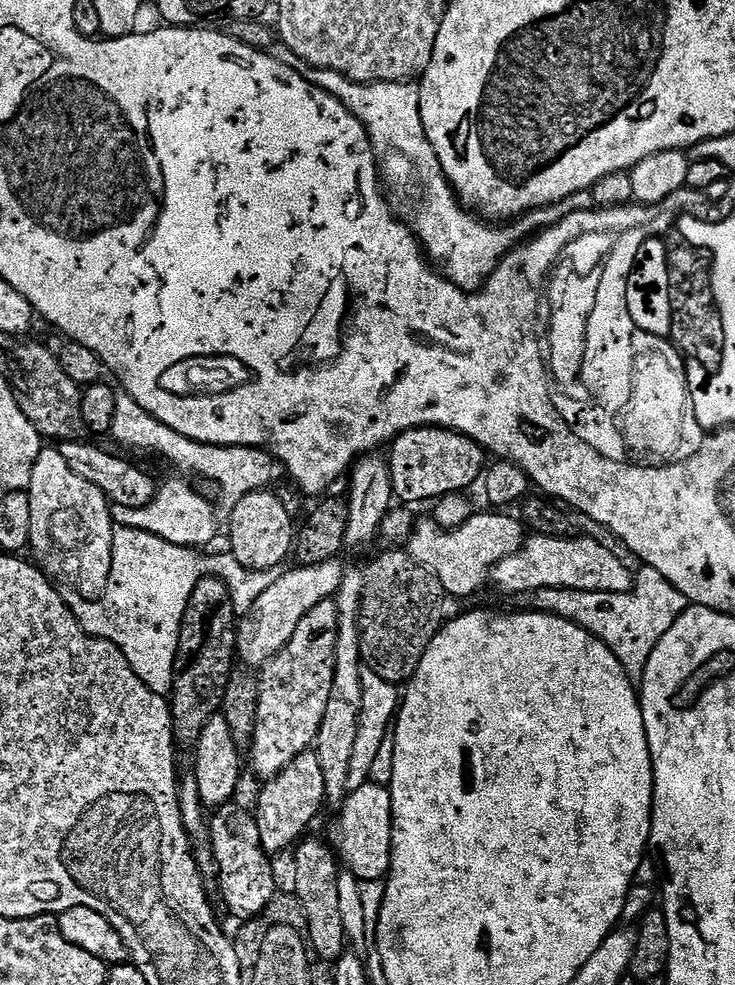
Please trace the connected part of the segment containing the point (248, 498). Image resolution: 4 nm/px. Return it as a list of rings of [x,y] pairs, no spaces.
[[[263,490],[248,493],[239,497],[230,514],[230,546],[232,554],[245,569],[266,571],[271,573],[274,568],[279,569],[284,559],[289,559],[294,548],[294,524],[288,508],[272,493],[272,490]]]

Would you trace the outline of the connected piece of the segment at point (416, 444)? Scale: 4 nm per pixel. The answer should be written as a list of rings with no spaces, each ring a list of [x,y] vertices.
[[[412,428],[391,441],[391,448],[392,453],[387,453],[386,459],[392,479],[392,495],[404,506],[420,504],[423,500],[435,502],[451,492],[464,492],[475,480],[477,483],[481,479],[486,468],[486,453],[483,447],[461,432],[452,432],[448,428]]]

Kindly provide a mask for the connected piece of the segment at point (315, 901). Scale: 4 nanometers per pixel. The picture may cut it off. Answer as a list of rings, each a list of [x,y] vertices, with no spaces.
[[[304,838],[295,845],[296,857],[292,868],[296,871],[296,894],[299,911],[303,917],[307,940],[324,962],[335,960],[346,950],[346,937],[342,926],[342,914],[338,910],[338,884],[336,877],[341,873],[338,857],[327,843],[320,840]]]

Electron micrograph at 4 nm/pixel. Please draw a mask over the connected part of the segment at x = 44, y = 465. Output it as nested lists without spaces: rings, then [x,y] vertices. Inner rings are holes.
[[[54,446],[41,447],[34,462],[27,486],[30,502],[30,534],[28,543],[33,552],[35,563],[41,572],[53,581],[65,584],[65,589],[76,592],[84,600],[98,599],[107,588],[111,572],[112,547],[114,546],[115,527],[112,521],[113,505],[109,503],[102,490],[85,478],[80,478],[70,470],[59,449]]]

